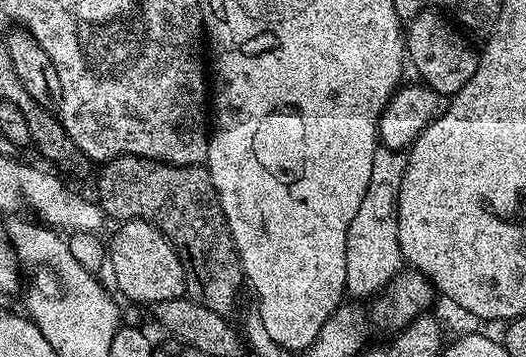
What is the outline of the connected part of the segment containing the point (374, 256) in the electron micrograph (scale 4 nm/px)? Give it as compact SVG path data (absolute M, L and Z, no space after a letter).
M376 150L373 157L373 170L369 176L369 189L365 189L365 197L361 197L361 209L357 209L357 217L347 230L347 289L346 294L355 299L363 299L366 295L378 296L387 284L404 270L405 260L401 253L401 245L397 237L399 228L399 194L401 193L401 177L405 177L406 154L402 150Z

